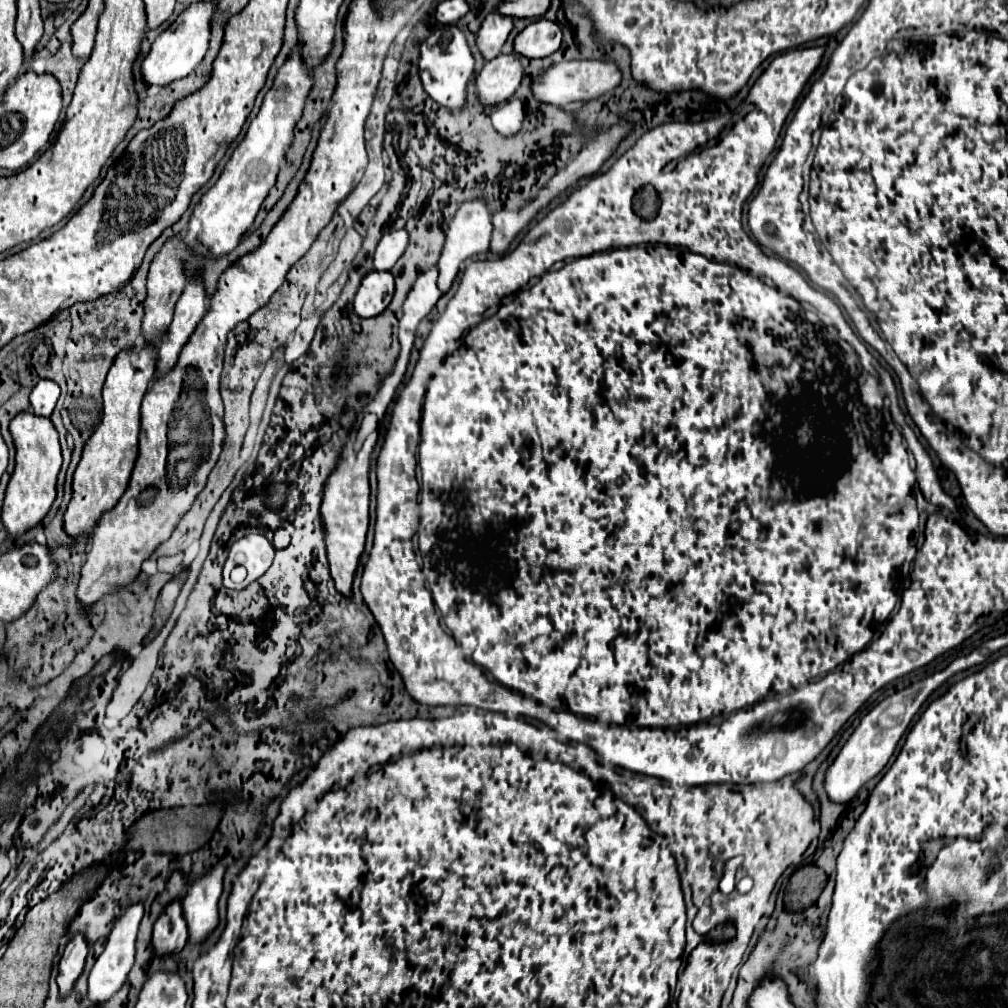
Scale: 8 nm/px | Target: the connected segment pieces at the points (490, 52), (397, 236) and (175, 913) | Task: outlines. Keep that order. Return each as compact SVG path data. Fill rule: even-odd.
M493 10L483 20L481 30L477 34L477 46L479 46L485 60L491 60L501 52L507 36L513 30L513 22L515 22L513 16L503 16L497 10Z
M407 230L385 232L377 244L375 270L391 270L395 266L395 262L401 258L401 254L407 250L407 246L409 246Z
M175 900L165 908L153 928L153 952L157 956L173 956L185 948L187 928L181 912L181 902Z

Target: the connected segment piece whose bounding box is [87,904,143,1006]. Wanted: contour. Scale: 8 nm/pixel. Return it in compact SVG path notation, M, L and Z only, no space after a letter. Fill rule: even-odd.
M133 904L115 922L115 928L111 930L111 934L107 938L105 950L97 958L97 962L95 962L95 966L93 966L91 974L89 974L89 992L87 992L87 998L89 998L89 1002L93 1006L101 1006L101 1004L109 1002L123 988L123 984L127 980L127 974L133 968L133 960L135 960L135 936L137 936L137 928L139 928L141 918L143 918L143 906L141 904Z

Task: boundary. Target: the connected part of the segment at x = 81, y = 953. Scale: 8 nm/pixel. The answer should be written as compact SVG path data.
M77 934L65 948L63 958L59 962L59 974L57 974L57 986L59 986L59 996L67 998L73 988L77 978L83 972L85 966L85 956L87 956L87 942L81 934Z

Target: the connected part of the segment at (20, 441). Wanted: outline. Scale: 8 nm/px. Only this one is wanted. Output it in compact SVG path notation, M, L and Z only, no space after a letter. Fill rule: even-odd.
M25 410L11 420L11 434L17 448L15 456L15 472L11 474L5 502L3 502L3 526L9 536L21 536L27 530L35 528L51 510L57 498L57 476L61 470L61 448L59 436L49 418L33 416L33 412Z

